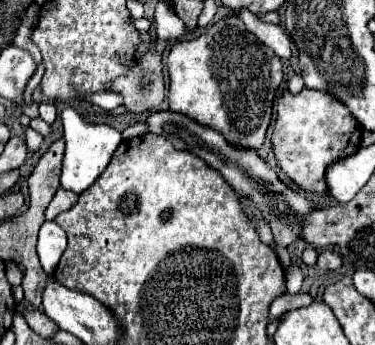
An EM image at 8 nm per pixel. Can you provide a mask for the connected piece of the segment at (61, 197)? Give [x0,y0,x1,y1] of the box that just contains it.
[44,188,78,220]

